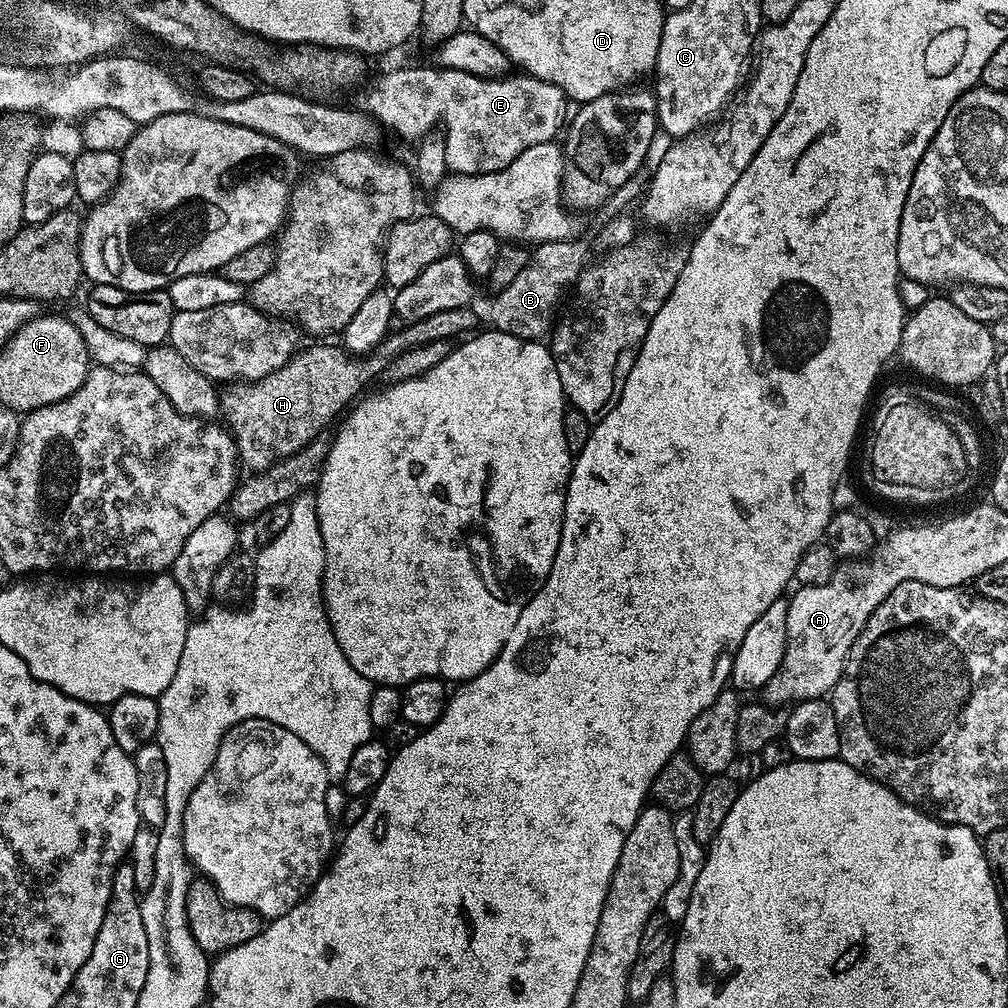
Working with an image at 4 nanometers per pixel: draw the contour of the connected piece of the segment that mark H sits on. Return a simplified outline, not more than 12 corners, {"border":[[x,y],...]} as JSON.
{"border":[[468,311],[389,331],[367,354],[299,349],[225,383],[218,412],[239,459],[308,447],[398,354],[459,337]]}

